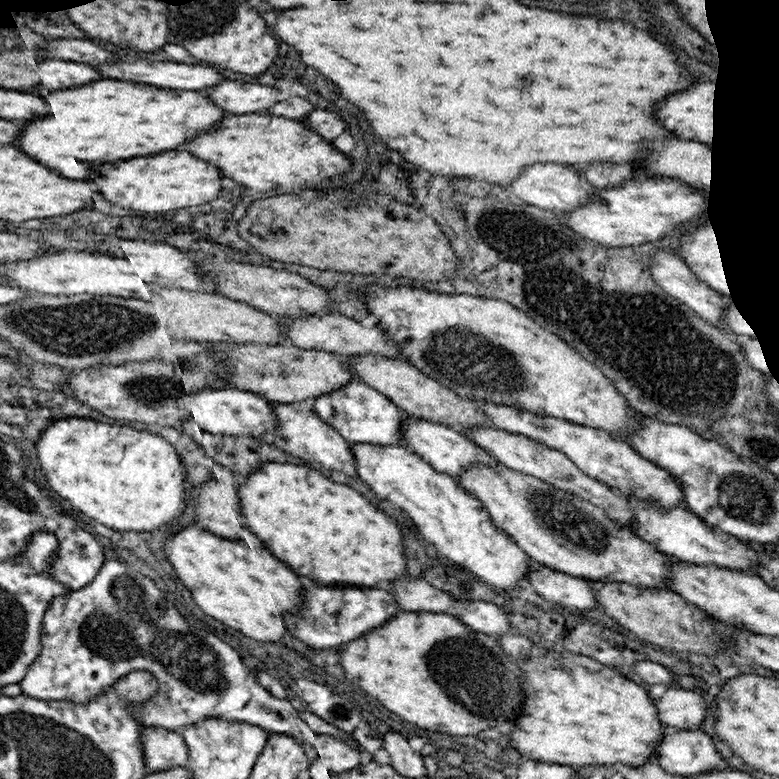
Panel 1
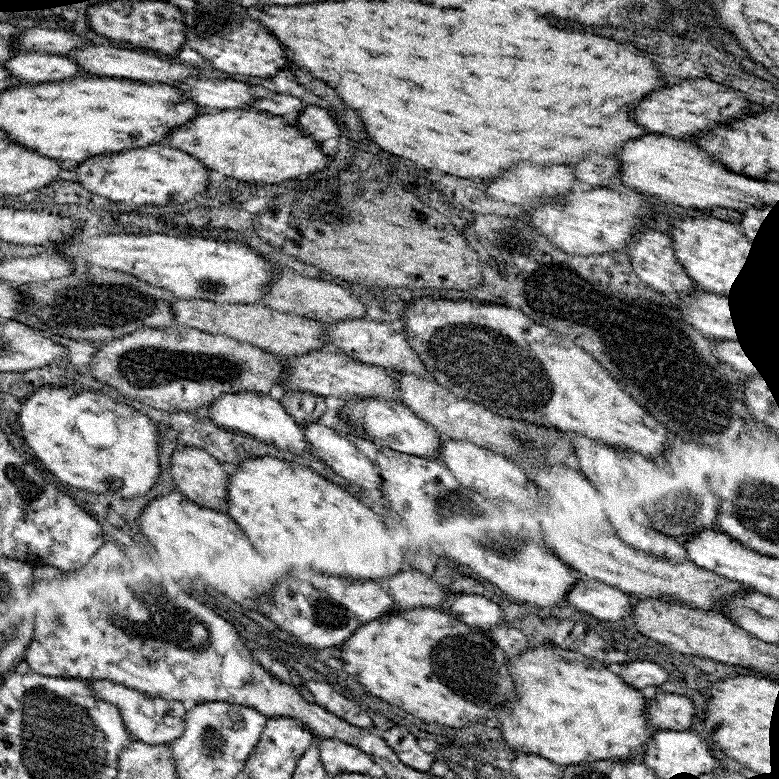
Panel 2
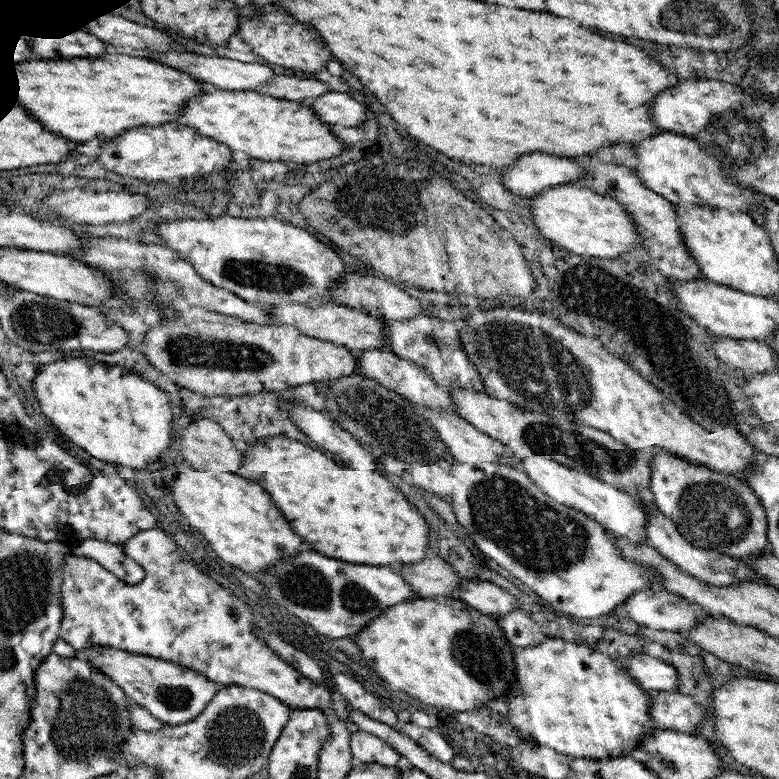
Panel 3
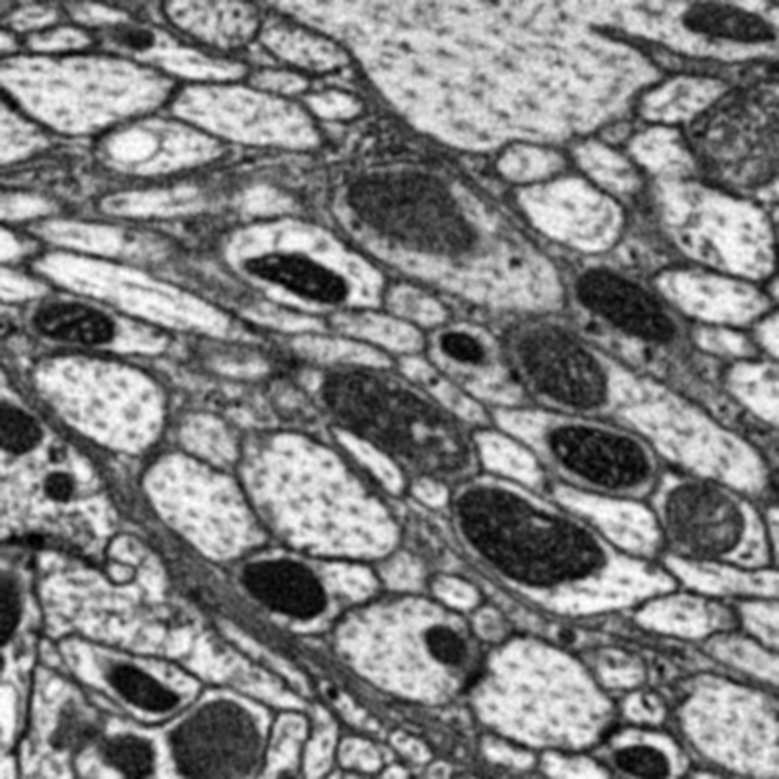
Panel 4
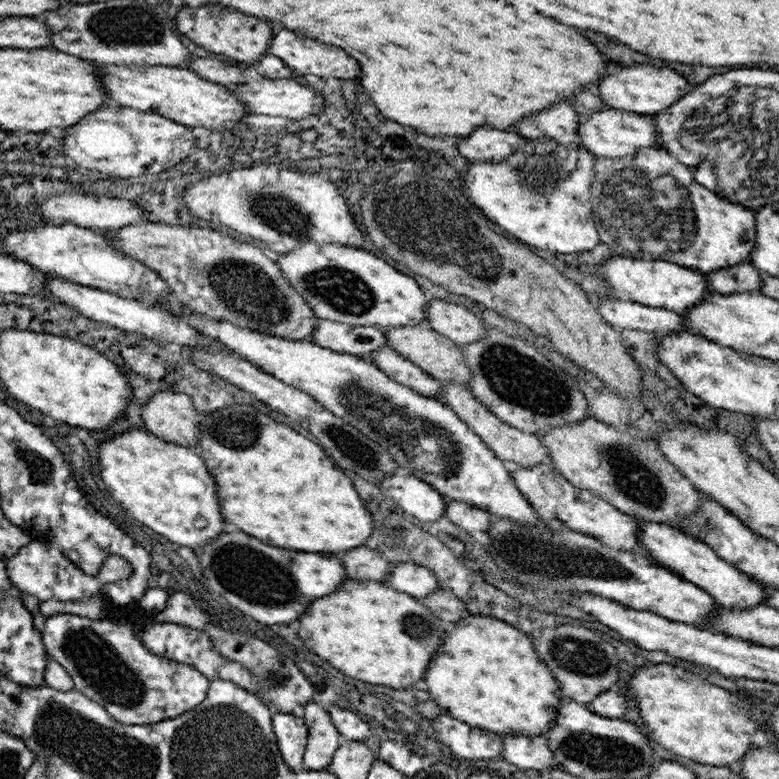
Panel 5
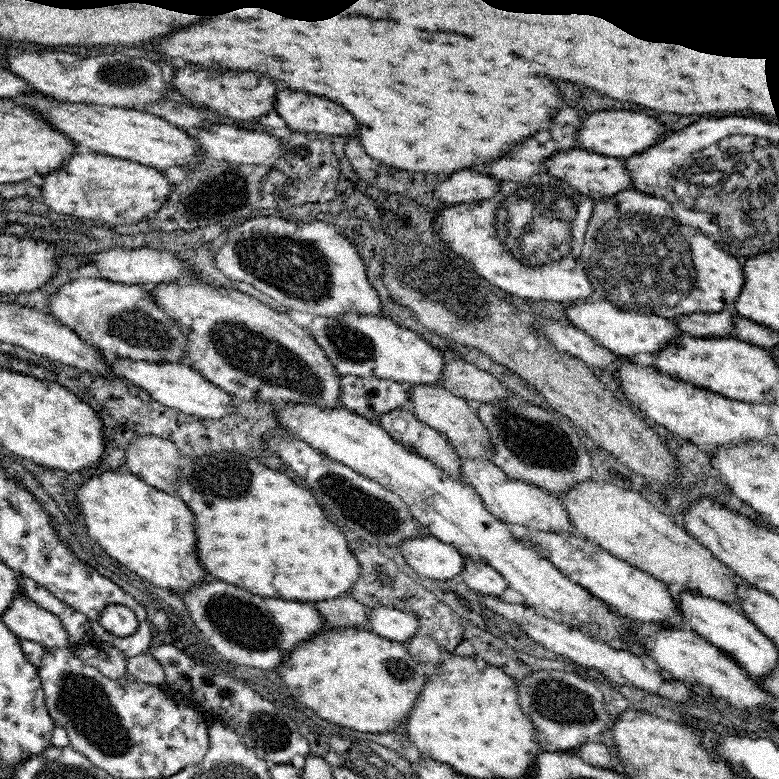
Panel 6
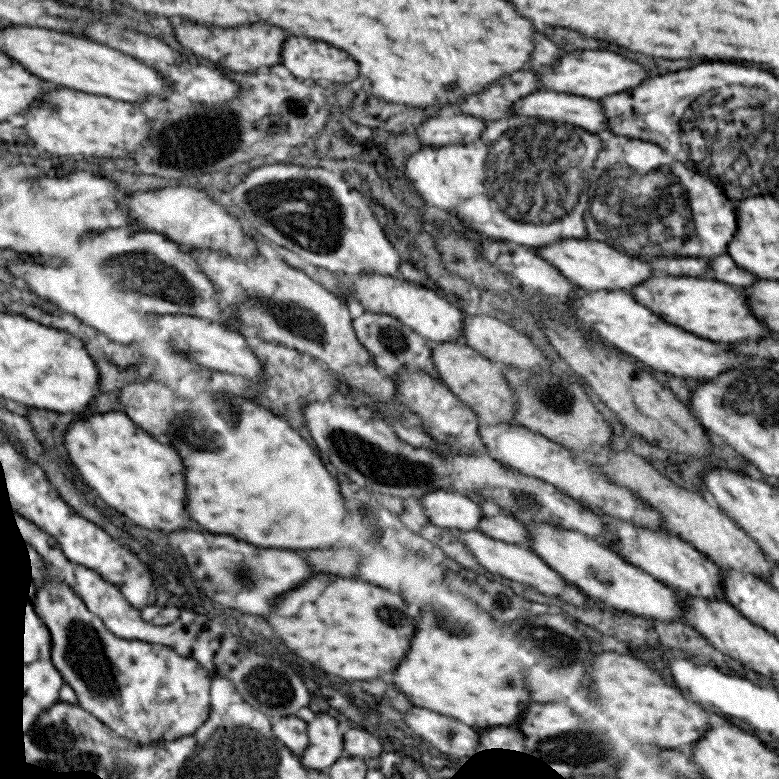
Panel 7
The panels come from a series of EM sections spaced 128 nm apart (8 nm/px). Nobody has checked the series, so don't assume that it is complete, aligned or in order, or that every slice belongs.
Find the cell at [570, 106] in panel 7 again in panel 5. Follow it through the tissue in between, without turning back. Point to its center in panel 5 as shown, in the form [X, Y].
[608, 133]

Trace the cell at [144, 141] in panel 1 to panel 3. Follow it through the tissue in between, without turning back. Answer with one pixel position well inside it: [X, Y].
[89, 99]

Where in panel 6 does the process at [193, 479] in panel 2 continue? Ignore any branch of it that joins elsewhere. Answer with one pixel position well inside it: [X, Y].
[156, 461]

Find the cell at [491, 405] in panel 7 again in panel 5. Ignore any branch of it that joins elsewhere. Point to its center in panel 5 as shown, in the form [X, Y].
[437, 357]

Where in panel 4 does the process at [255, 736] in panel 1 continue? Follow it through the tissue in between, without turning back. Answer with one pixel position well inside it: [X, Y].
[217, 745]

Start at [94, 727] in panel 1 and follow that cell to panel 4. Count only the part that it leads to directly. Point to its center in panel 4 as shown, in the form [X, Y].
[60, 718]

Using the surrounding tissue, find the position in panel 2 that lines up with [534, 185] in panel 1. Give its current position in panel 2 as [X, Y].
[539, 190]

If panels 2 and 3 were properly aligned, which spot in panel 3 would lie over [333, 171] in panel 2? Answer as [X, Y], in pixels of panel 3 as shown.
[372, 162]

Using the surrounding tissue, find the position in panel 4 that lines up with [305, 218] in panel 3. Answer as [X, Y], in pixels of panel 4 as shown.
[318, 216]

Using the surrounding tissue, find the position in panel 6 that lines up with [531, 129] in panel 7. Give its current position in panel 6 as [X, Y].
[531, 183]

